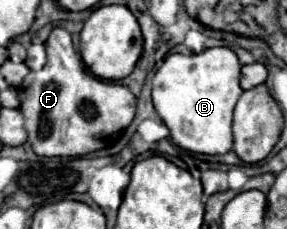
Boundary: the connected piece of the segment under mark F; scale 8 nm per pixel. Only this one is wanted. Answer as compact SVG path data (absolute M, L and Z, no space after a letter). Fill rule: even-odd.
M54 28L44 46L46 46L44 68L38 72L32 70L18 88L20 110L24 114L24 126L28 130L28 142L32 146L32 150L38 156L72 156L72 158L78 158L78 156L86 156L90 152L106 148L110 144L110 138L114 134L124 132L130 126L130 122L134 120L134 114L136 114L134 94L122 84L104 82L104 80L92 76L88 72L88 68L84 66L80 54L74 50L72 38L64 28ZM64 120L68 120L68 128L62 134L62 122Z

